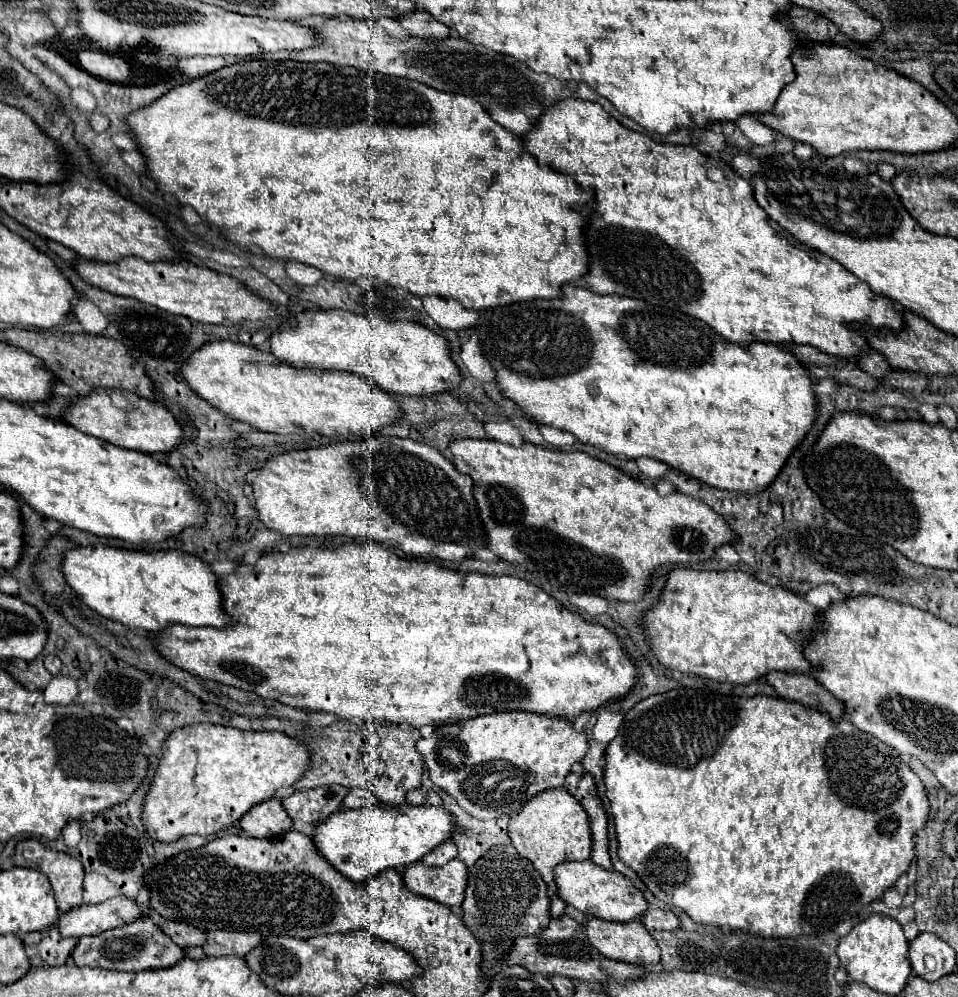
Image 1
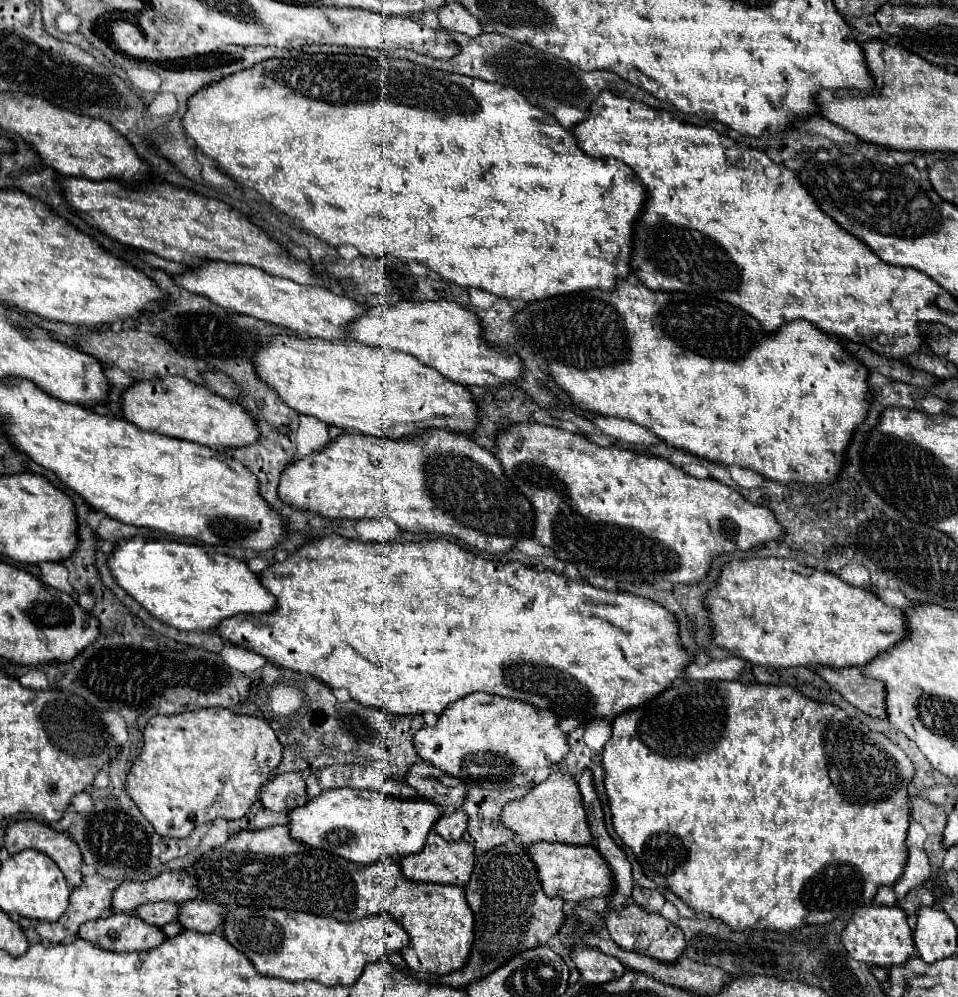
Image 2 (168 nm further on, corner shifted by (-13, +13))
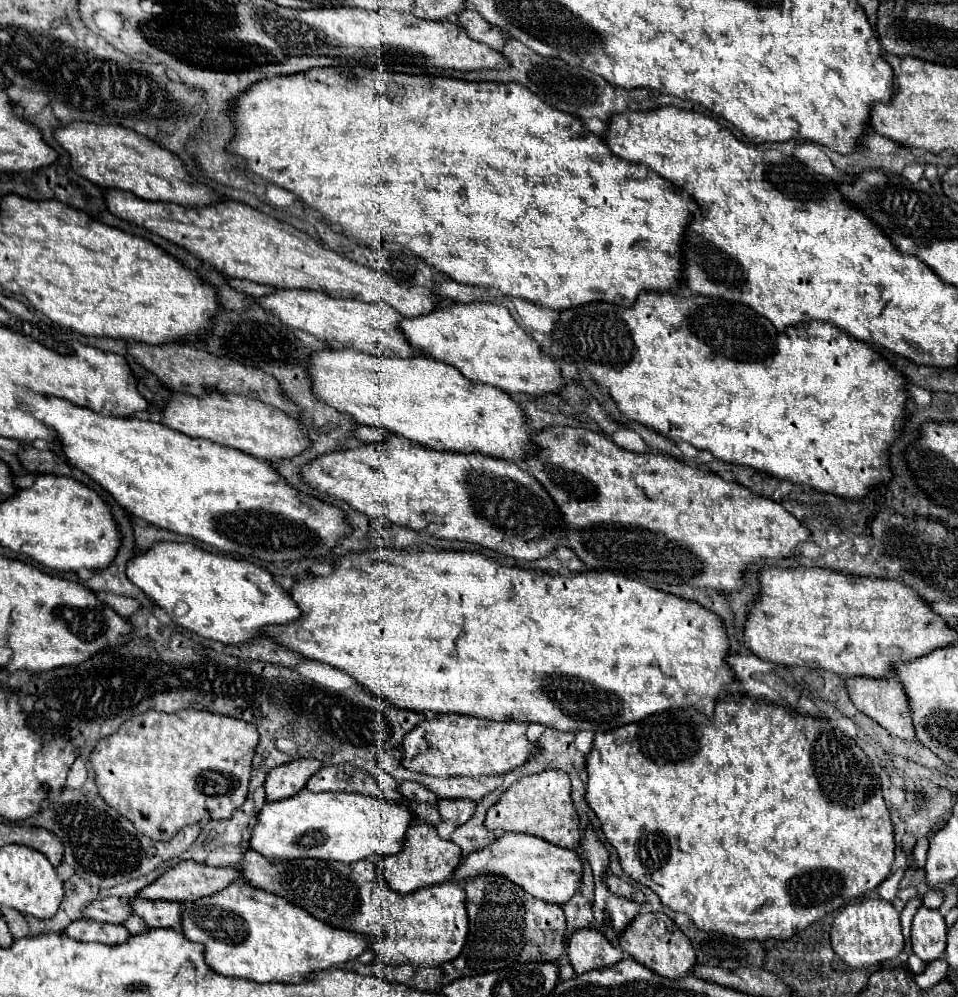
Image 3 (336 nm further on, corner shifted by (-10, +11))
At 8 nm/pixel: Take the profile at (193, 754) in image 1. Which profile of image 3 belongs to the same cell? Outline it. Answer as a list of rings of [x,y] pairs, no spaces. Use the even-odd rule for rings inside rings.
[[[184,709],[170,715],[146,711],[134,715],[114,735],[100,739],[92,753],[98,793],[144,835],[156,841],[170,841],[186,825],[208,819],[230,819],[246,801],[258,739],[258,729],[252,723],[208,711]]]

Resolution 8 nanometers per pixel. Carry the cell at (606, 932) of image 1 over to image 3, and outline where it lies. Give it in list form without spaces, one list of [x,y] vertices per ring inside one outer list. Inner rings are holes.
[[[640,913],[636,915],[628,927],[622,931],[618,939],[624,953],[632,955],[638,963],[644,967],[650,967],[654,973],[664,977],[684,977],[690,973],[690,967],[696,963],[694,949],[690,945],[690,939],[674,925],[674,921],[664,913]]]

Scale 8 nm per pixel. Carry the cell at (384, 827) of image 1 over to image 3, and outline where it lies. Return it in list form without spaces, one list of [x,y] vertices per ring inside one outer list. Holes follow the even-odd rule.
[[[302,789],[298,795],[264,803],[258,825],[252,831],[250,847],[268,859],[324,859],[354,863],[370,855],[394,855],[404,849],[406,829],[416,815],[398,803],[382,803],[360,793],[312,793]]]

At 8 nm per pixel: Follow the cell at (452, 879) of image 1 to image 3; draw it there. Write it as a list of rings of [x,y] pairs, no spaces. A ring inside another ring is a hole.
[[[412,825],[406,831],[406,843],[404,843],[402,853],[384,857],[384,861],[380,865],[380,877],[384,883],[388,883],[388,887],[392,887],[404,895],[404,893],[410,893],[410,891],[416,891],[422,887],[450,881],[460,865],[460,859],[462,859],[462,849],[452,841],[440,839],[440,835],[436,833],[434,827]]]

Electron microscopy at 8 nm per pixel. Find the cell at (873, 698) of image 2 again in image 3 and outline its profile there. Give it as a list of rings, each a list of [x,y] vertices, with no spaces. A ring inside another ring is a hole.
[[[848,677],[848,679],[844,679],[844,683],[846,683],[846,689],[848,689],[850,701],[854,703],[854,707],[858,711],[872,717],[878,725],[882,725],[884,729],[888,729],[896,737],[916,739],[912,723],[910,723],[910,709],[906,707],[906,693],[902,691],[902,685],[894,677],[888,677],[888,679]]]

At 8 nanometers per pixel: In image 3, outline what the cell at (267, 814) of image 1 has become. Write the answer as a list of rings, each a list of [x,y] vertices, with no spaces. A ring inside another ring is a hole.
[[[298,759],[288,765],[274,767],[268,773],[266,783],[264,783],[266,801],[280,801],[280,799],[294,797],[296,793],[300,793],[306,787],[308,779],[320,767],[322,767],[322,763],[316,759]]]

